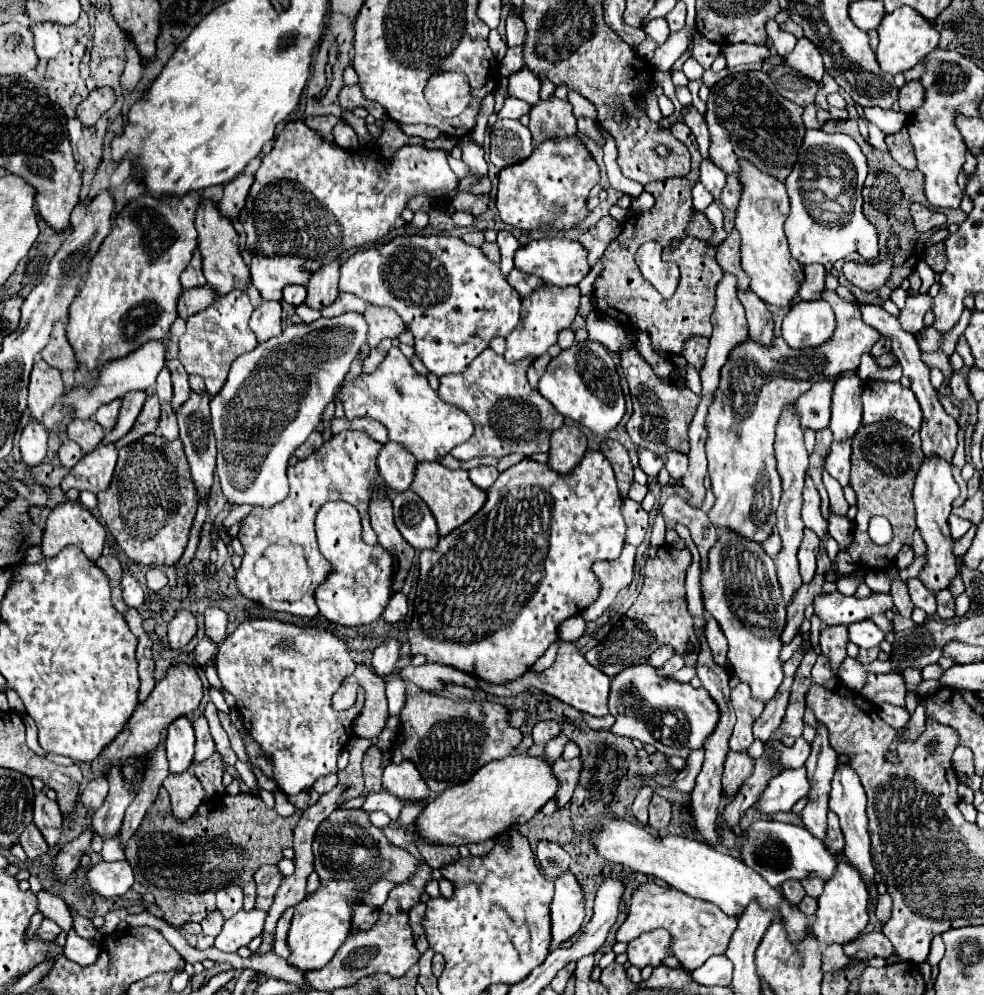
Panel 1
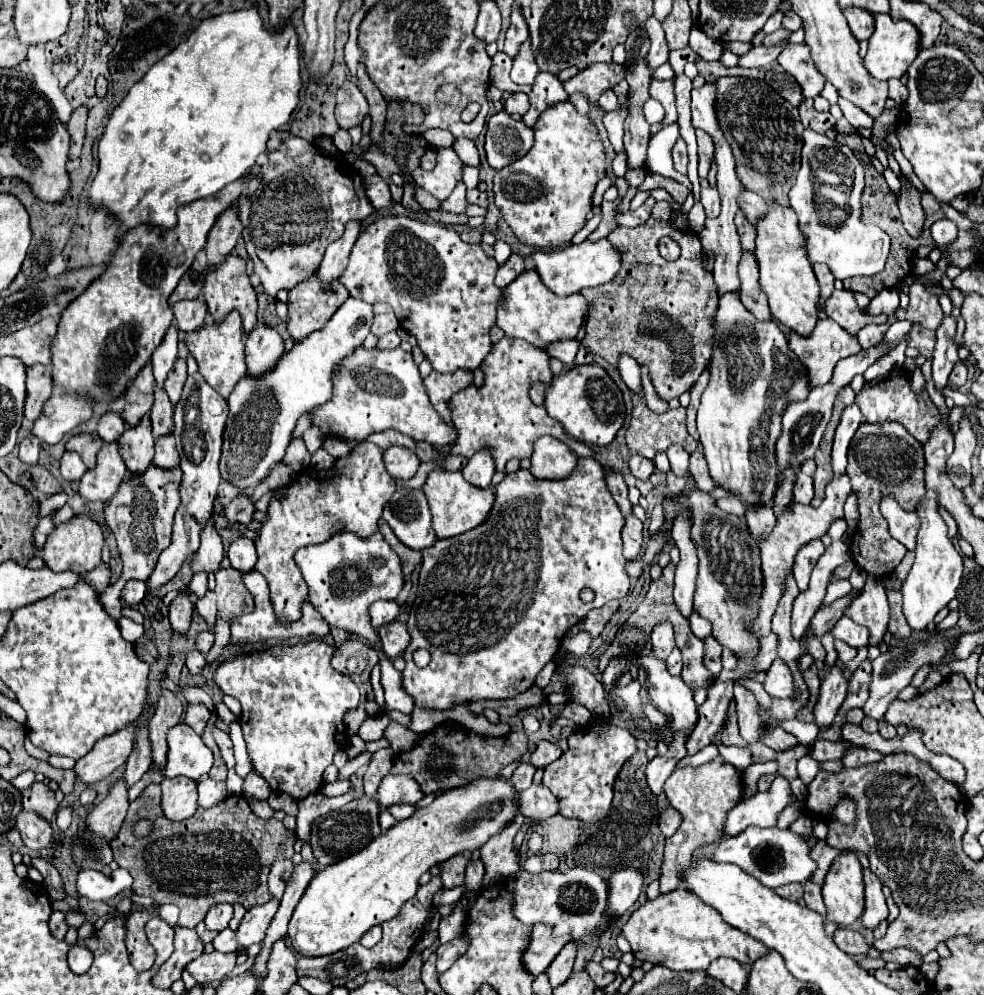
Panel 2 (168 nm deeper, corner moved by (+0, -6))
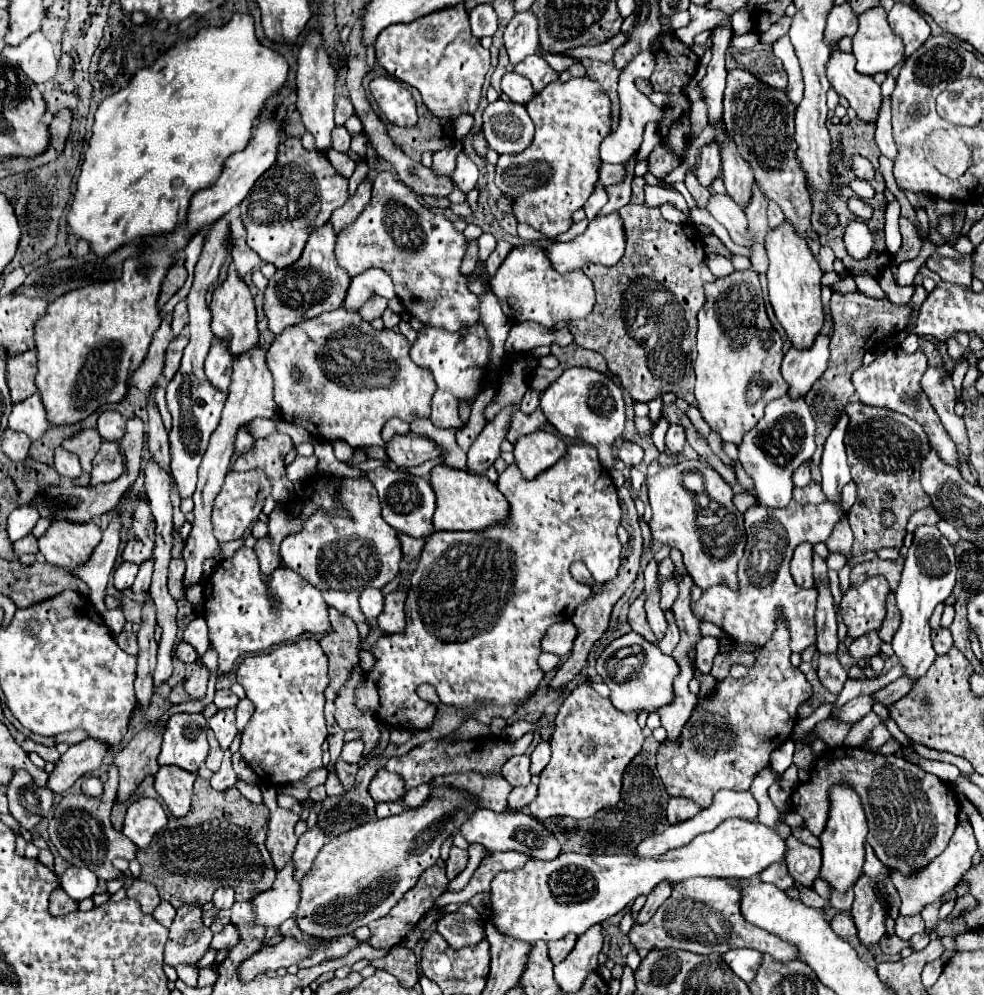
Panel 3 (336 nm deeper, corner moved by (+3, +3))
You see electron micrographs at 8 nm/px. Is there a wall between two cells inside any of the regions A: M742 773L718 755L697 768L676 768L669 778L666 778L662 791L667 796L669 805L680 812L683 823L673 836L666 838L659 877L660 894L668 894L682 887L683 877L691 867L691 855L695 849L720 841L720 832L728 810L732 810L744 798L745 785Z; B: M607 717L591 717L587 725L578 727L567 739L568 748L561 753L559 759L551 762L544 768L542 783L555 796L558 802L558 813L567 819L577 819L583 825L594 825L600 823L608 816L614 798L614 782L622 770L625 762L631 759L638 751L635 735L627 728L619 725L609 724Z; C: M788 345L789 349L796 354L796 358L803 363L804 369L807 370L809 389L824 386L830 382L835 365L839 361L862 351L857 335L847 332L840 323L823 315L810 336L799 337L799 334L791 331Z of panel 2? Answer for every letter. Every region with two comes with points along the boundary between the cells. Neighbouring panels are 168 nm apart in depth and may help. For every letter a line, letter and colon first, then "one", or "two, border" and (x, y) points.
A: one
B: one
C: one

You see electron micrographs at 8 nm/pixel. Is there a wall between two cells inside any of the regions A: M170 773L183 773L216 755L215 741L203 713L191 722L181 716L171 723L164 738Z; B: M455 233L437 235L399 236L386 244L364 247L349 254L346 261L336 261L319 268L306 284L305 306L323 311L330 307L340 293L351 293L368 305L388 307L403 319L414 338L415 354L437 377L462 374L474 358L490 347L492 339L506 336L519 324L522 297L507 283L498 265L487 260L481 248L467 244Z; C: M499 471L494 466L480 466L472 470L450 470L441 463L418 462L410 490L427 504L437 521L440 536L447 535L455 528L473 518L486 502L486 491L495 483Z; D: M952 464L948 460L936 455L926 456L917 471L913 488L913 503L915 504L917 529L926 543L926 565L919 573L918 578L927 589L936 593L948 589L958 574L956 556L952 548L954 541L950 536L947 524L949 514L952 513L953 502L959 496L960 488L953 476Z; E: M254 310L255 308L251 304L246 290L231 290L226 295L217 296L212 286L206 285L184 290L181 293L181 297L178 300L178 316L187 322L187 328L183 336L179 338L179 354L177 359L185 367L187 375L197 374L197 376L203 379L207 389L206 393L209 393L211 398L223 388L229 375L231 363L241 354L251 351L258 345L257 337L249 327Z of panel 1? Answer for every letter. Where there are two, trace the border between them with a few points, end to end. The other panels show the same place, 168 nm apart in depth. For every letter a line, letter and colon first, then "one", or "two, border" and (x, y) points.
A: two, border (192, 722), (195, 738), (191, 762), (193, 765)
B: two, border (341, 262), (337, 283), (337, 291), (339, 293)
C: two, border (468, 471), (468, 477), (477, 486), (486, 490)
D: one
E: two, border (217, 296), (207, 307), (192, 314), (186, 321)

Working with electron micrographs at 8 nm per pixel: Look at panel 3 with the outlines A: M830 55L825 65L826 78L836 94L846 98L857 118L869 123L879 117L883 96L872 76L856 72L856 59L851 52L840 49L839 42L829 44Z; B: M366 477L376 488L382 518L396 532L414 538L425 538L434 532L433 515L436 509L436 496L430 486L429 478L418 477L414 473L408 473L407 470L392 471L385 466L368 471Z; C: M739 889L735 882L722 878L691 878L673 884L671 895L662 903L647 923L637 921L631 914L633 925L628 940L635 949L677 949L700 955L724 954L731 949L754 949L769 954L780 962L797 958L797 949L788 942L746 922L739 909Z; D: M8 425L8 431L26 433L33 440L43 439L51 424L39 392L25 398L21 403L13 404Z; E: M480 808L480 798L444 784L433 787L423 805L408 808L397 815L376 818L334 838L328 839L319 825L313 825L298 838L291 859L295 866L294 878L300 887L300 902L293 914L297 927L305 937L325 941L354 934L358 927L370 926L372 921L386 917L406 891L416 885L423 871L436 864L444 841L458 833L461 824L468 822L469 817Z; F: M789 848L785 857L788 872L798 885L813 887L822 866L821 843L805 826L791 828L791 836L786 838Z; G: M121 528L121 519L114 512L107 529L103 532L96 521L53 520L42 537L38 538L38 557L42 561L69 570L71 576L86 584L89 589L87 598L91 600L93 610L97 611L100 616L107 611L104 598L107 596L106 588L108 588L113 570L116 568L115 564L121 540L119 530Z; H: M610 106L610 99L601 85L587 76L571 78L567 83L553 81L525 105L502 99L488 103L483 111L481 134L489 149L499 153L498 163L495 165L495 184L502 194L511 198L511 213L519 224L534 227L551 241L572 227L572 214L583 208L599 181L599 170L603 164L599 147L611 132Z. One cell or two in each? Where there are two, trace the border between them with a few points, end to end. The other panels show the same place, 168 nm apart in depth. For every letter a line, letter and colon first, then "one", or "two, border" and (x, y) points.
A: one
B: one
C: one
D: one
E: two, border (328, 839), (315, 855), (311, 866), (298, 881)
F: two, border (791, 836), (801, 842), (820, 848)
G: two, border (102, 532), (101, 538), (87, 559), (69, 570)
H: two, border (525, 105), (534, 126), (530, 144), (519, 152), (499, 155)

